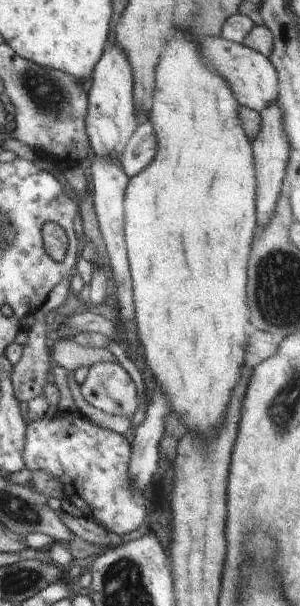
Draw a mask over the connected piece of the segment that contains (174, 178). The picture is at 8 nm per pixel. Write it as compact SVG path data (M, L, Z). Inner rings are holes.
M188 39L170 41L170 45L166 45L166 49L162 53L162 57L160 57L156 71L153 107L149 117L157 137L157 155L153 163L144 172L129 178L123 199L123 230L133 283L137 337L141 345L141 351L144 351L142 359L148 364L151 383L163 393L170 409L182 417L184 424L188 425L188 431L194 431L200 437L208 437L210 433L220 431L218 427L225 424L226 409L228 409L228 403L230 403L230 397L232 397L230 393L234 391L234 387L236 387L236 383L238 383L238 379L242 375L242 367L244 367L244 355L246 355L244 347L246 347L246 339L248 339L246 327L250 323L250 309L248 309L248 303L246 303L246 263L248 263L248 255L250 255L253 246L254 232L257 229L257 217L255 216L256 182L253 153L250 139L246 137L244 130L240 127L240 121L238 121L238 108L240 105L234 99L234 94L227 86L227 83L220 79L220 76L214 70L208 69L202 63L200 57L202 55L196 51L192 41L188 41Z

